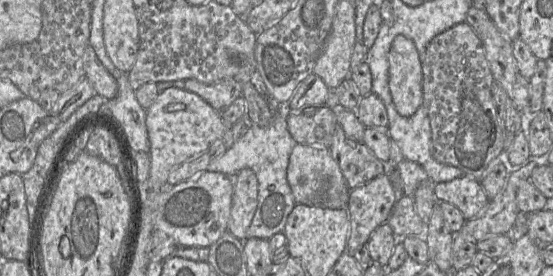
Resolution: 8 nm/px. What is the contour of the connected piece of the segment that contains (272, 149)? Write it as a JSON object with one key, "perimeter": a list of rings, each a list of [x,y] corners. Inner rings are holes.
{"perimeter":[[[280,106],[274,112],[272,122],[268,126],[250,125],[229,150],[211,161],[207,167],[207,171],[222,173],[229,177],[234,177],[245,168],[255,173],[258,180],[258,205],[246,231],[247,238],[269,240],[275,234],[283,233],[287,218],[296,206],[287,181],[289,158],[297,144],[287,127],[289,113],[286,106]]]}

